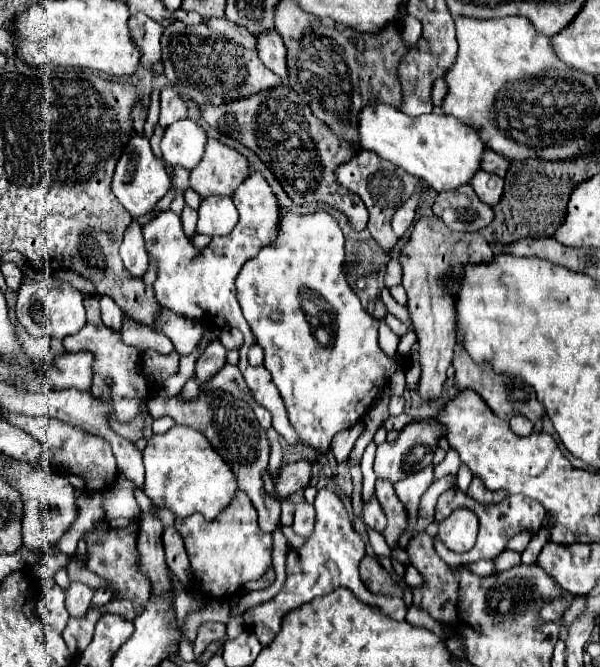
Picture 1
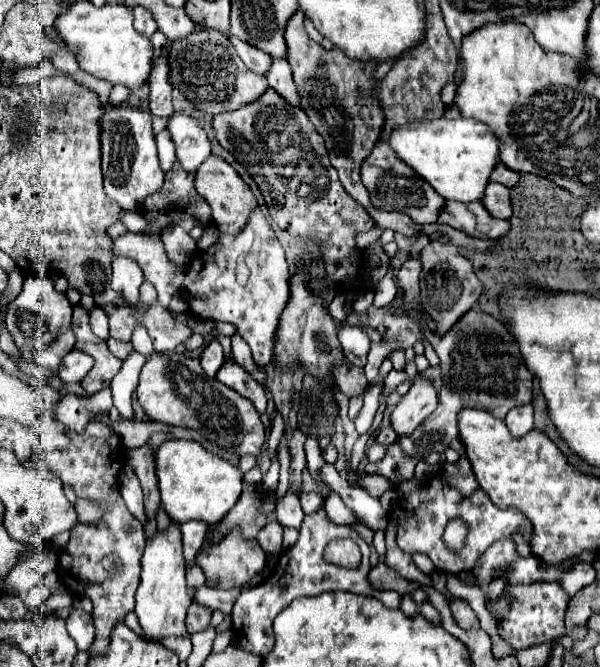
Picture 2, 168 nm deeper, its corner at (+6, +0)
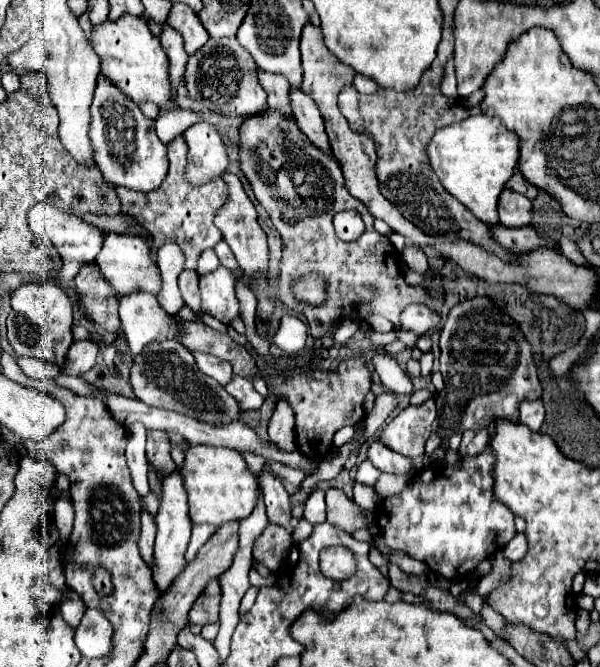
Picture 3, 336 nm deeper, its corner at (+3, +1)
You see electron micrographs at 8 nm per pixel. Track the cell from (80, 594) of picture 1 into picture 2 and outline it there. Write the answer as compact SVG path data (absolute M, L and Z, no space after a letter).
M71 607L69 617L67 617L67 631L75 639L79 651L87 651L91 647L95 629L93 629L93 621L89 613L79 611L77 607Z

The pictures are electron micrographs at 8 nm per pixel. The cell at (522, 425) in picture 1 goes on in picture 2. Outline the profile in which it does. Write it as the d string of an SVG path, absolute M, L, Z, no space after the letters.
M523 405L523 407L511 409L505 417L505 423L513 437L523 437L525 433L529 433L533 429L533 405Z

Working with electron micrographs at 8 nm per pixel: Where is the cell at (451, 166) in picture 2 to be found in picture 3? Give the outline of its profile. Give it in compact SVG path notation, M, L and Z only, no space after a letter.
M478 114L458 124L440 128L428 146L430 164L442 186L460 200L480 222L496 226L498 198L518 164L518 136L508 130L500 118Z

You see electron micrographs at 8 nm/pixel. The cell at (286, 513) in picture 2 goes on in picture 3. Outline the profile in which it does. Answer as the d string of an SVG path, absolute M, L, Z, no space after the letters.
M268 470L258 472L258 480L260 480L260 490L264 496L268 520L272 524L280 524L280 526L288 528L288 524L292 520L292 510L288 504L290 496L284 490L282 480L274 472L268 472Z

